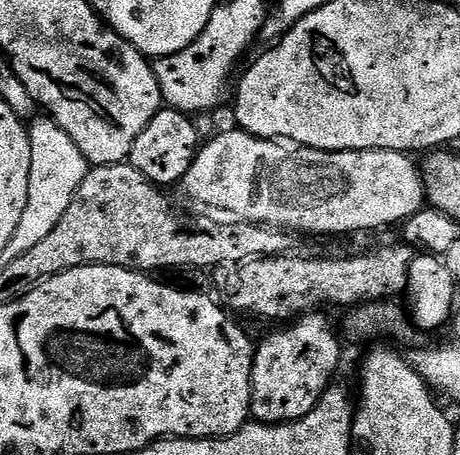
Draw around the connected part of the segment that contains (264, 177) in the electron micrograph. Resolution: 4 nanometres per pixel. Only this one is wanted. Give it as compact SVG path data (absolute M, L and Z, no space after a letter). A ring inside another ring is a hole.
M232 127L228 133L219 133L211 142L204 144L195 155L195 162L182 179L182 188L187 188L187 193L195 201L203 205L212 205L215 209L224 209L235 219L255 221L259 225L274 225L284 231L300 229L303 233L361 233L365 229L381 229L385 225L393 225L405 221L420 209L424 208L425 198L423 191L423 178L420 176L420 166L411 162L412 158L405 153L398 153L396 149L350 149L349 151L321 151L308 145L296 145L282 139L269 137L254 137L244 129Z

